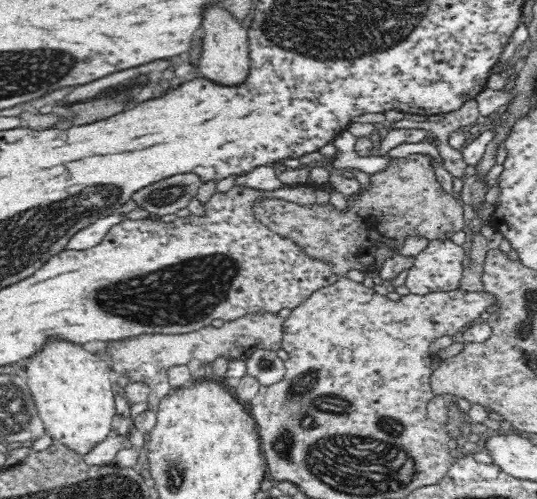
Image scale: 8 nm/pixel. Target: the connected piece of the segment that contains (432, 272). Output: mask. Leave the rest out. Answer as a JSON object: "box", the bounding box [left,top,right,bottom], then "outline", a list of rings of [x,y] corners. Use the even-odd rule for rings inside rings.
{"box":[404,238,466,295],"outline":[[[450,238],[433,239],[407,271],[404,285],[415,295],[459,290],[466,252]]]}

